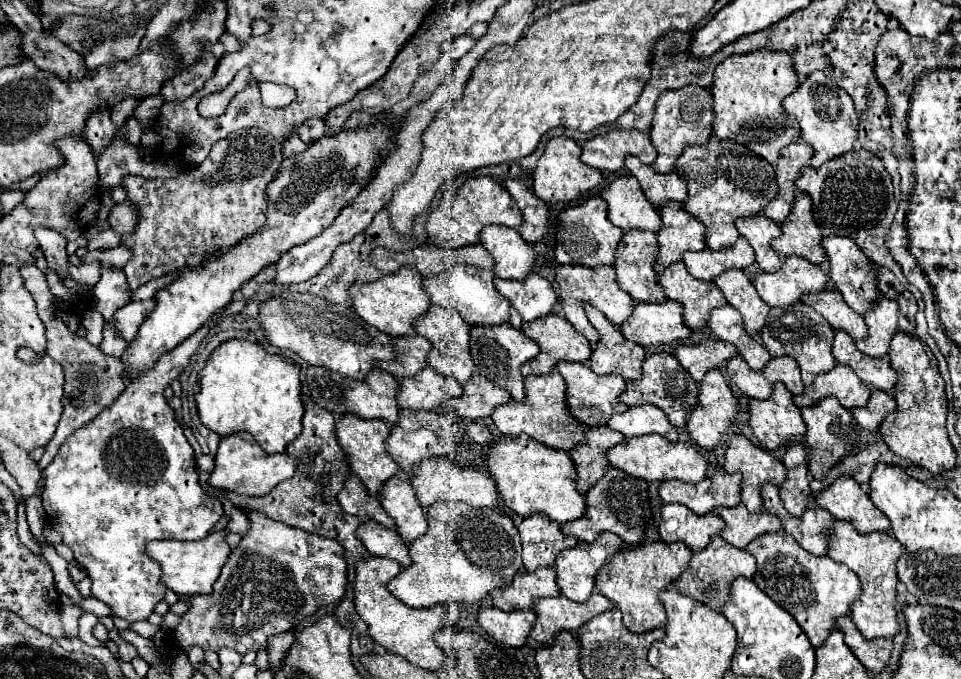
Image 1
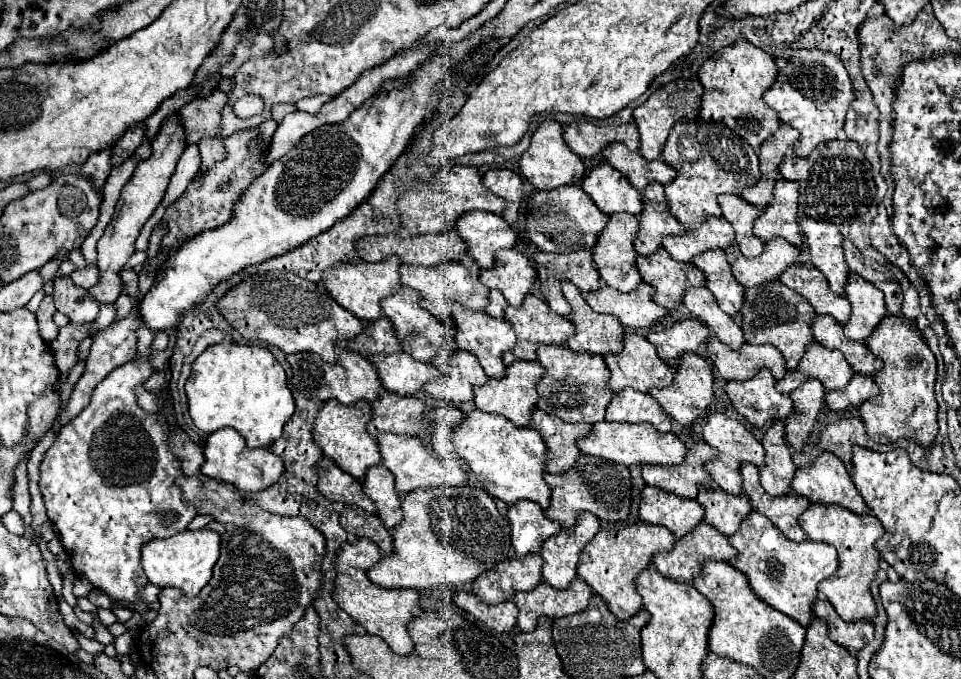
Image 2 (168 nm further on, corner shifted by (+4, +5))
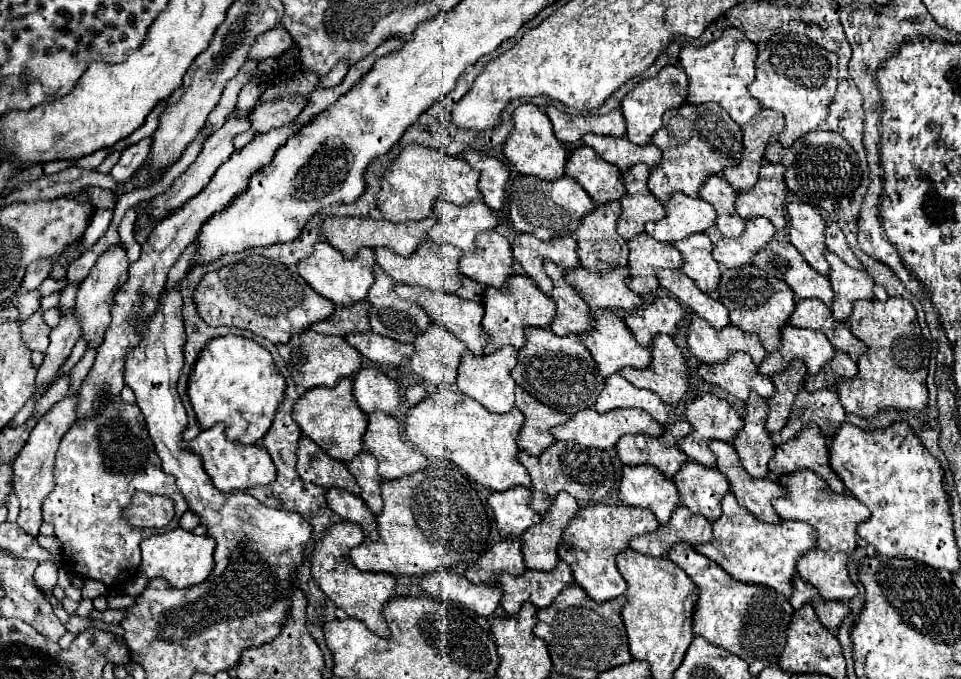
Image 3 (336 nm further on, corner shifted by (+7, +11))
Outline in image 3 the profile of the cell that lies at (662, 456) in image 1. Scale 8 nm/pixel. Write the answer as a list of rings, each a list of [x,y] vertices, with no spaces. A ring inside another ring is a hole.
[[[588,408],[588,410],[576,412],[574,416],[570,416],[570,420],[566,424],[560,424],[560,426],[552,428],[552,436],[556,440],[576,442],[576,444],[582,444],[586,448],[600,448],[600,450],[612,450],[616,440],[620,440],[624,434],[660,436],[660,432],[664,432],[664,426],[658,424],[648,412],[636,410],[636,408],[616,408],[616,410],[606,412],[606,414],[600,414],[592,408]]]

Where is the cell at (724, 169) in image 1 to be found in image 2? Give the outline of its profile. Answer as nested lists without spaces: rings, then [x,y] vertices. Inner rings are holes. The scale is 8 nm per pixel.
[[[695,122],[691,126],[675,126],[675,130],[671,130],[671,134],[667,138],[667,146],[663,148],[663,160],[669,166],[677,168],[677,178],[665,186],[665,196],[669,202],[671,214],[689,230],[699,228],[711,216],[715,216],[715,218],[721,216],[721,208],[717,202],[719,194],[741,196],[741,192],[745,188],[755,186],[761,178],[757,150],[745,138],[739,138],[739,134],[729,132],[727,126],[707,126],[707,122]]]

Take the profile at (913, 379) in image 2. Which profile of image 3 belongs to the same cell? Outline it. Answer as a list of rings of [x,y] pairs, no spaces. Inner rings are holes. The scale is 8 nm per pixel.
[[[892,296],[884,302],[876,298],[856,300],[848,324],[854,336],[860,338],[868,346],[868,350],[856,360],[858,364],[856,376],[836,380],[838,398],[846,412],[870,418],[884,408],[924,410],[928,402],[926,374],[932,346],[920,332],[916,310],[910,304],[910,300],[898,296]]]

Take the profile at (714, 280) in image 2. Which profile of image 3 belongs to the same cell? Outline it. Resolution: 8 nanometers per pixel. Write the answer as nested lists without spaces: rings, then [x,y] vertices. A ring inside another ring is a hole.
[[[694,234],[684,240],[672,242],[672,246],[682,254],[680,272],[684,272],[694,284],[710,294],[718,288],[720,266],[712,260],[712,242],[706,234]]]

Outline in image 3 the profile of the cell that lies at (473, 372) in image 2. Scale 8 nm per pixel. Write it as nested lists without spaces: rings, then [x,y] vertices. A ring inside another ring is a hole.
[[[430,322],[428,330],[414,340],[414,354],[410,356],[412,370],[430,384],[454,386],[460,356],[466,352],[466,344],[456,340],[444,326]]]

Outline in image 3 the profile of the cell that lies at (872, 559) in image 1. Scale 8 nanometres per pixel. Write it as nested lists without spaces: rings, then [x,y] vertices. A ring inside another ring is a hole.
[[[796,470],[788,476],[778,478],[786,494],[772,502],[776,514],[788,520],[808,522],[816,530],[816,546],[800,556],[796,572],[802,580],[812,584],[824,600],[850,600],[858,590],[848,578],[848,556],[856,548],[856,526],[868,520],[870,510],[856,500],[852,494],[836,494],[820,476],[812,470]]]

